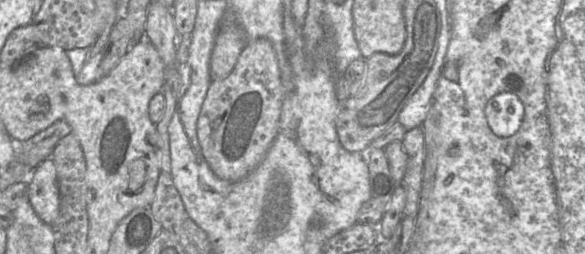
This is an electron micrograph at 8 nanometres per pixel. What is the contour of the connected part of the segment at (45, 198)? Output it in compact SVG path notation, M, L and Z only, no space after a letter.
M52 158L45 159L26 182L27 198L35 213L44 223L53 226L60 212L60 191Z

